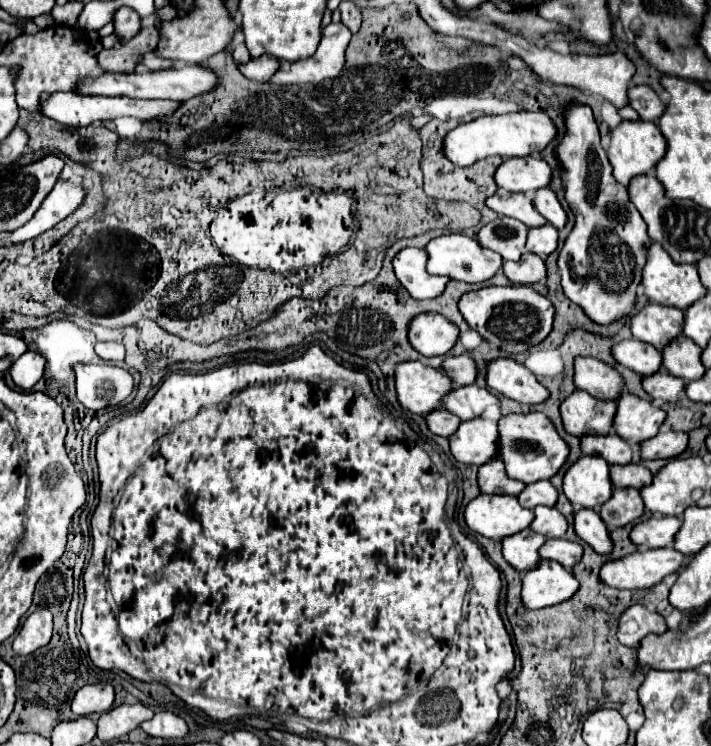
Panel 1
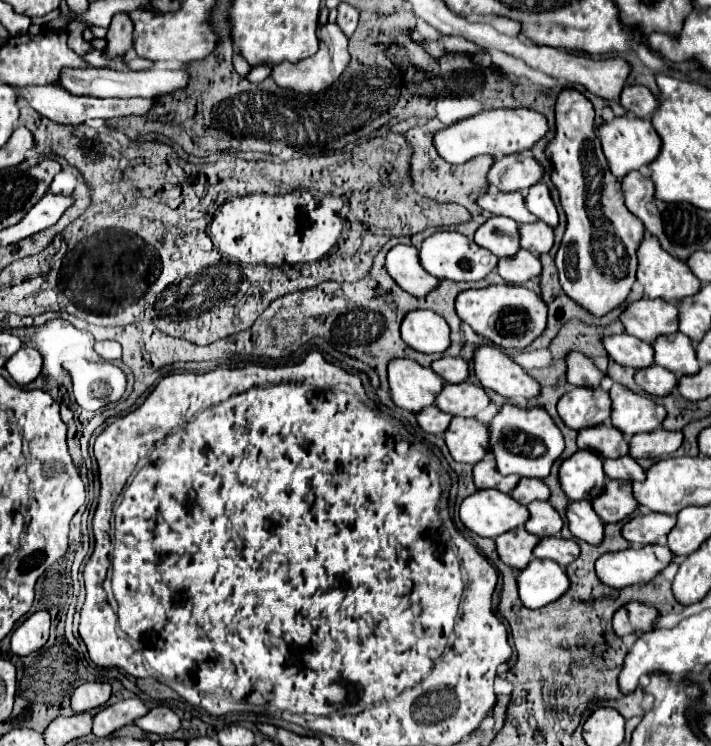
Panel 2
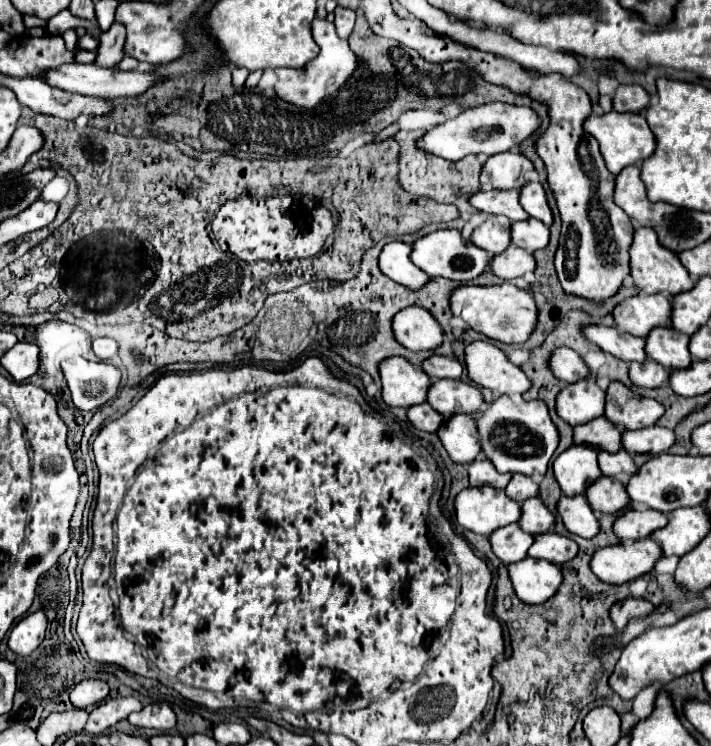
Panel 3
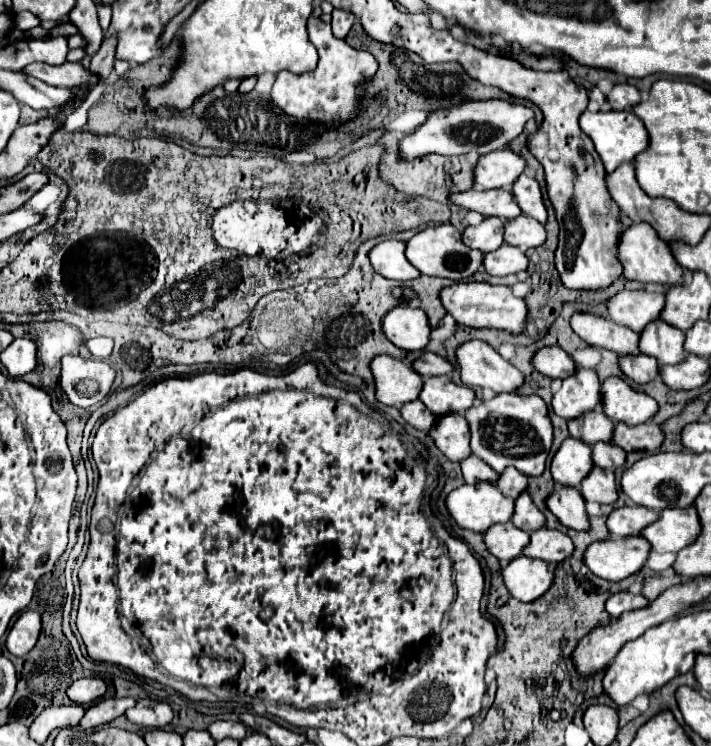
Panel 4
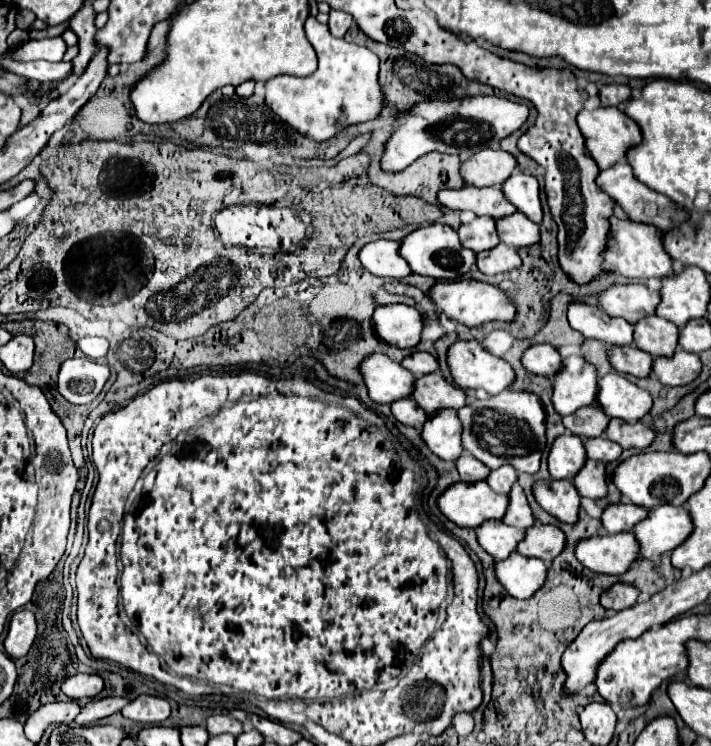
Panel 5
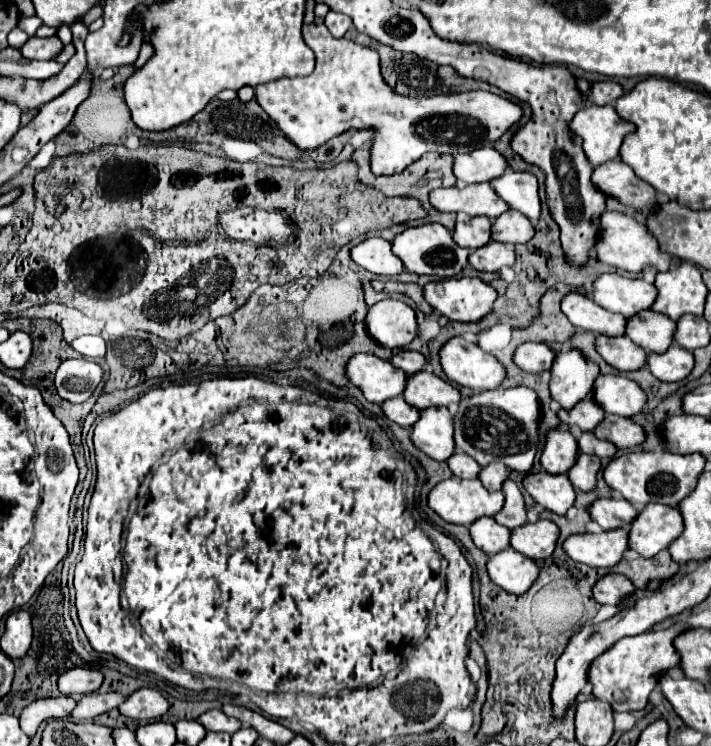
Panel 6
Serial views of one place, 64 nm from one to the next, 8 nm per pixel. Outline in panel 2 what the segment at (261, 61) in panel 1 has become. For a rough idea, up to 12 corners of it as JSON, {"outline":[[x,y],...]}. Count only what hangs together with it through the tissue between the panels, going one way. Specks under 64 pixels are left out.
{"outline":[[260,64],[250,68],[248,80],[262,82],[270,76],[272,66]]}

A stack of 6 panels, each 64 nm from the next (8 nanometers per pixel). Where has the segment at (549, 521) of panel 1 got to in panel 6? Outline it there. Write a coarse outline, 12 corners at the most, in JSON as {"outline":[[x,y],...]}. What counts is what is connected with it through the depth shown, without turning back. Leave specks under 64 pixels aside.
{"outline":[[508,480],[502,492],[504,508],[494,520],[512,530],[524,526],[526,506],[516,482]]}

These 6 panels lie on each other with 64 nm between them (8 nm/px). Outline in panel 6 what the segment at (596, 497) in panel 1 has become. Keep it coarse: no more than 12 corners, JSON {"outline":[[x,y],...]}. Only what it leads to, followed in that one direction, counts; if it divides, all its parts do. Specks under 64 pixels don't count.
{"outline":[[558,426],[548,432],[540,460],[548,474],[568,474],[578,440]]}

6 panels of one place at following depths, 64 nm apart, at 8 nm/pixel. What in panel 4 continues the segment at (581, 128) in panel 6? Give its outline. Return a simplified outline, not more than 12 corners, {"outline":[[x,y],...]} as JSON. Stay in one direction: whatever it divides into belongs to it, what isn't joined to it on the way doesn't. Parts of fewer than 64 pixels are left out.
{"outline":[[586,110],[580,128],[606,172],[648,148],[648,130],[630,110]]}

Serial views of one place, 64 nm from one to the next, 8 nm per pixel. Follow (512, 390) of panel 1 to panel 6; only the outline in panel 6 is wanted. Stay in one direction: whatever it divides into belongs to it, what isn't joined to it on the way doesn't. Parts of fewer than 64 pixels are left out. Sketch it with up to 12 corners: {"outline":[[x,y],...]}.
{"outline":[[462,336],[442,346],[452,382],[472,390],[500,388],[506,368]]}

